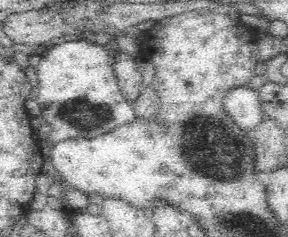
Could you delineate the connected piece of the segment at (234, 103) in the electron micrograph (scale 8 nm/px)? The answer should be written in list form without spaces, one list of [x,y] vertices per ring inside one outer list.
[[[252,87],[231,89],[224,97],[224,110],[234,118],[238,127],[254,130],[257,123],[264,118],[260,101],[260,90]]]

